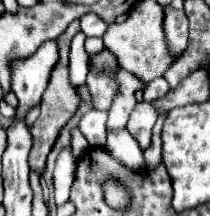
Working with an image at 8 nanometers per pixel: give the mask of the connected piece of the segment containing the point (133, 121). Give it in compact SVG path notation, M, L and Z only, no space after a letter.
M137 103L137 107L133 109L129 123L127 123L127 131L137 139L137 143L143 147L143 151L149 147L151 143L151 129L157 121L157 111L151 107L151 103Z

